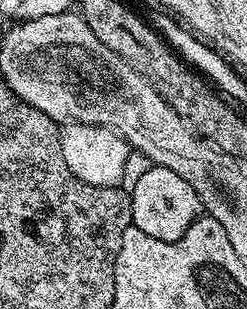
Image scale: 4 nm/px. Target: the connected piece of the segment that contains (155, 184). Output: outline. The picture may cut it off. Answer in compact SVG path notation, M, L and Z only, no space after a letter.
M150 165L128 194L132 205L133 227L140 229L140 233L148 233L148 237L156 237L156 241L175 243L184 237L184 233L188 233L190 226L203 214L196 189L192 189L192 185L188 185L180 173L172 173L172 169Z

